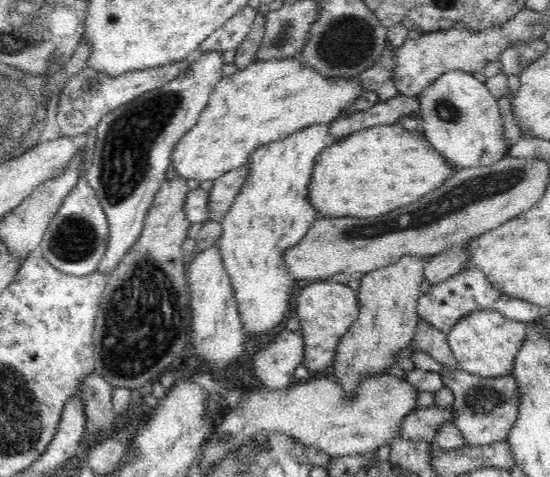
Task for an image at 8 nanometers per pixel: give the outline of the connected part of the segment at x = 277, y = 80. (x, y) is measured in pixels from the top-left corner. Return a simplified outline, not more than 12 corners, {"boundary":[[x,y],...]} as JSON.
{"boundary":[[299,56],[223,77],[171,153],[210,181],[368,90]]}

